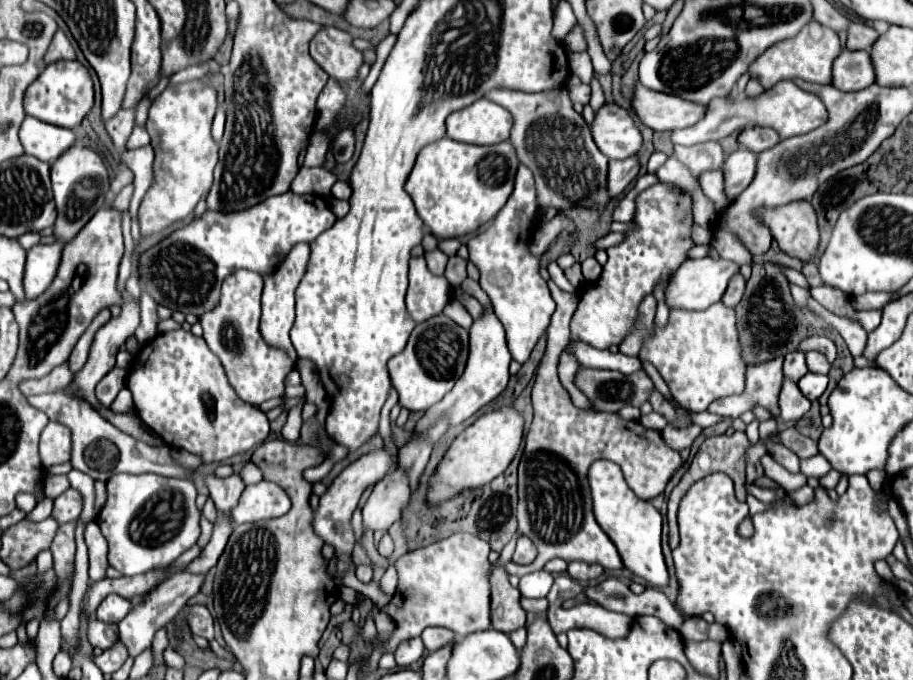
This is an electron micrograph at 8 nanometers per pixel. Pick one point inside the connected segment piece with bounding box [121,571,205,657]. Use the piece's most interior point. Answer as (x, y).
(137, 629)

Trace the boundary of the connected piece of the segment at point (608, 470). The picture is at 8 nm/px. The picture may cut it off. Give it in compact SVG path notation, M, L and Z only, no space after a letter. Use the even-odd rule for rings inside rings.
M607 459L593 461L589 467L589 487L593 499L593 515L601 529L619 549L623 565L651 585L667 585L667 567L661 553L661 513L649 503L639 499L623 481L619 465Z

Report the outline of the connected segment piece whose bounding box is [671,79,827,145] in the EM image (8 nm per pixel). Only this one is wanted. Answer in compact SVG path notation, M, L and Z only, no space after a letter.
M781 79L775 83L769 91L763 91L757 97L745 97L745 99L733 99L733 97L715 97L709 101L705 115L693 125L685 129L675 129L671 135L671 141L675 145L695 145L705 141L719 141L735 131L741 131L743 127L771 127L779 133L781 139L787 139L791 135L803 135L811 129L823 125L827 121L827 109L819 97L813 93L807 93L799 89L793 81Z

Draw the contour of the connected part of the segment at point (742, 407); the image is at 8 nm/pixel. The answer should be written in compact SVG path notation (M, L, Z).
M783 357L763 365L751 365L747 369L745 389L739 395L731 395L727 401L719 399L709 405L711 413L739 417L751 411L755 405L765 407L775 419L779 417L779 391L783 385Z

